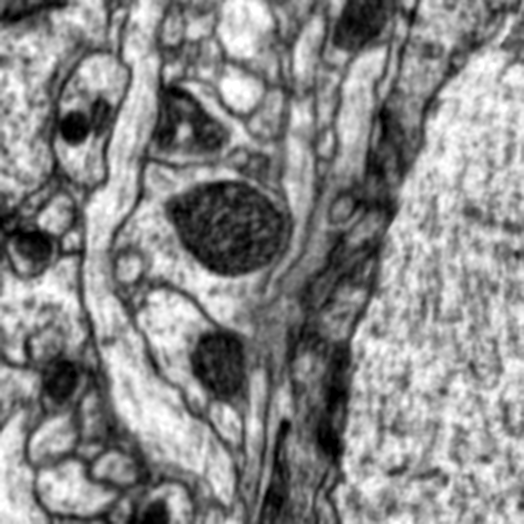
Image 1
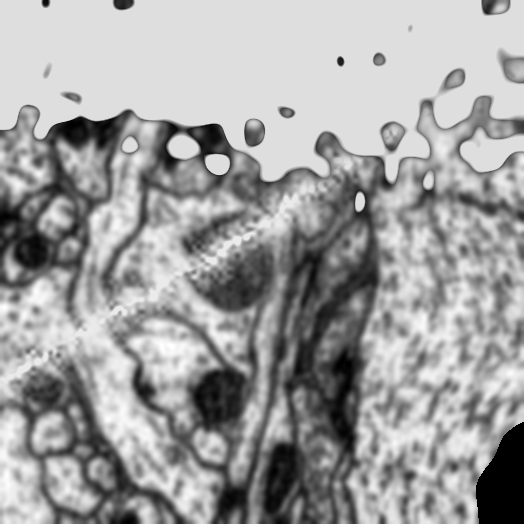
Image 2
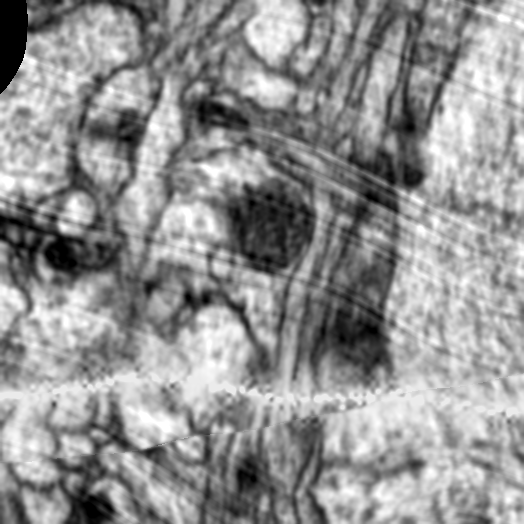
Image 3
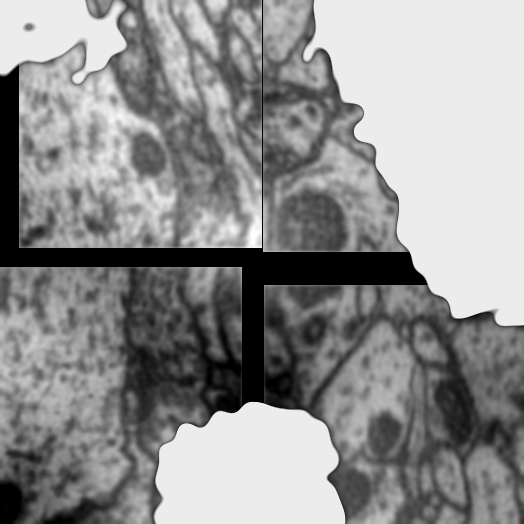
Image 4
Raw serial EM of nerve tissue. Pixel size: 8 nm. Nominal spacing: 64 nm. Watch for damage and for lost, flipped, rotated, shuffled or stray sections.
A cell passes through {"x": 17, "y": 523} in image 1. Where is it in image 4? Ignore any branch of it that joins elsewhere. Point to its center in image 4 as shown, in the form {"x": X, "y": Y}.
{"x": 495, "y": 522}

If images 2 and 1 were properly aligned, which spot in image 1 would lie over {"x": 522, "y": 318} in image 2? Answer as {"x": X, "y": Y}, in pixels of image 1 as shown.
{"x": 498, "y": 339}

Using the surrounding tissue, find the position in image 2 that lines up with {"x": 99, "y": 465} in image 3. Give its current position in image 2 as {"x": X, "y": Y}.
{"x": 128, "y": 486}

